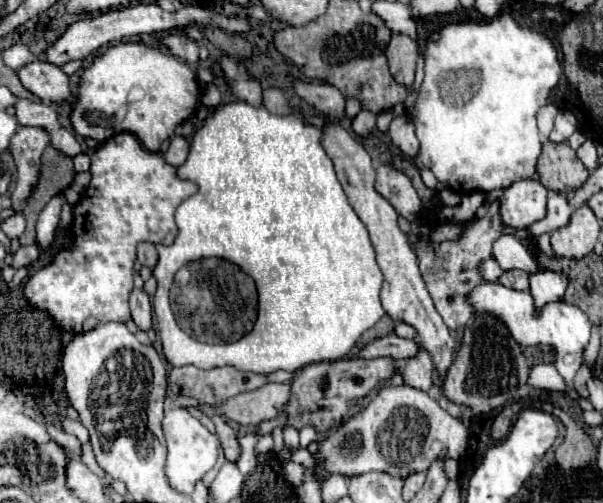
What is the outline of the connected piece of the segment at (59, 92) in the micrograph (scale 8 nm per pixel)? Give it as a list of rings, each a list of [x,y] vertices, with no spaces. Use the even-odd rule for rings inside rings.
[[[30,62],[18,70],[18,78],[26,90],[46,104],[70,98],[70,78],[60,70],[60,66],[50,62]]]

